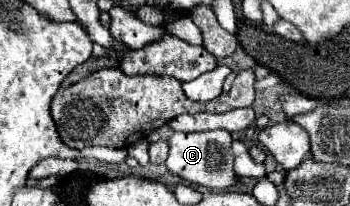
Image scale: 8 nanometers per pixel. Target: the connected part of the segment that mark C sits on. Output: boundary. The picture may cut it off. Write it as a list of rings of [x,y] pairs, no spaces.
[[[169,126],[157,128],[147,136],[149,142],[157,140],[167,140],[169,142],[169,158],[165,162],[167,170],[191,184],[205,186],[209,190],[227,190],[229,186],[235,186],[239,182],[239,176],[233,170],[233,150],[231,150],[231,134],[225,130],[205,130],[205,132],[195,132],[195,134],[185,134],[185,132],[175,132]]]

